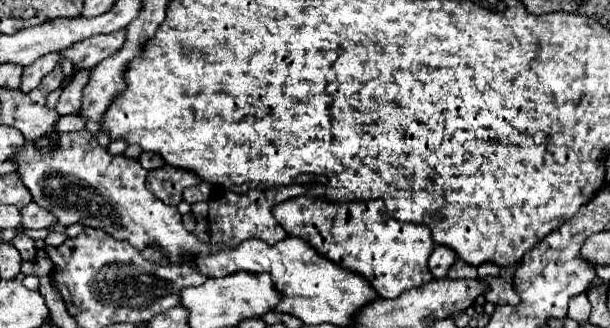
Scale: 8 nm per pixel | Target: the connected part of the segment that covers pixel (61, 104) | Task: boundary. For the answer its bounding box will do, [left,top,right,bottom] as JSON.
[57,70,91,116]

